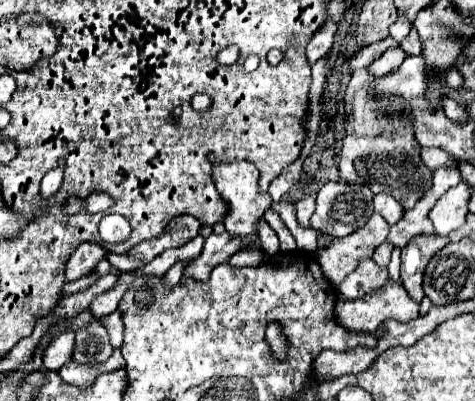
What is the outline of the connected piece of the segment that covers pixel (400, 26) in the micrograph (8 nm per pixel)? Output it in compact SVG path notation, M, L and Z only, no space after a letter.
M399 16L397 18L397 22L391 26L391 36L397 40L397 42L401 42L407 34L409 34L409 30L411 30L411 22L407 20L407 16Z

